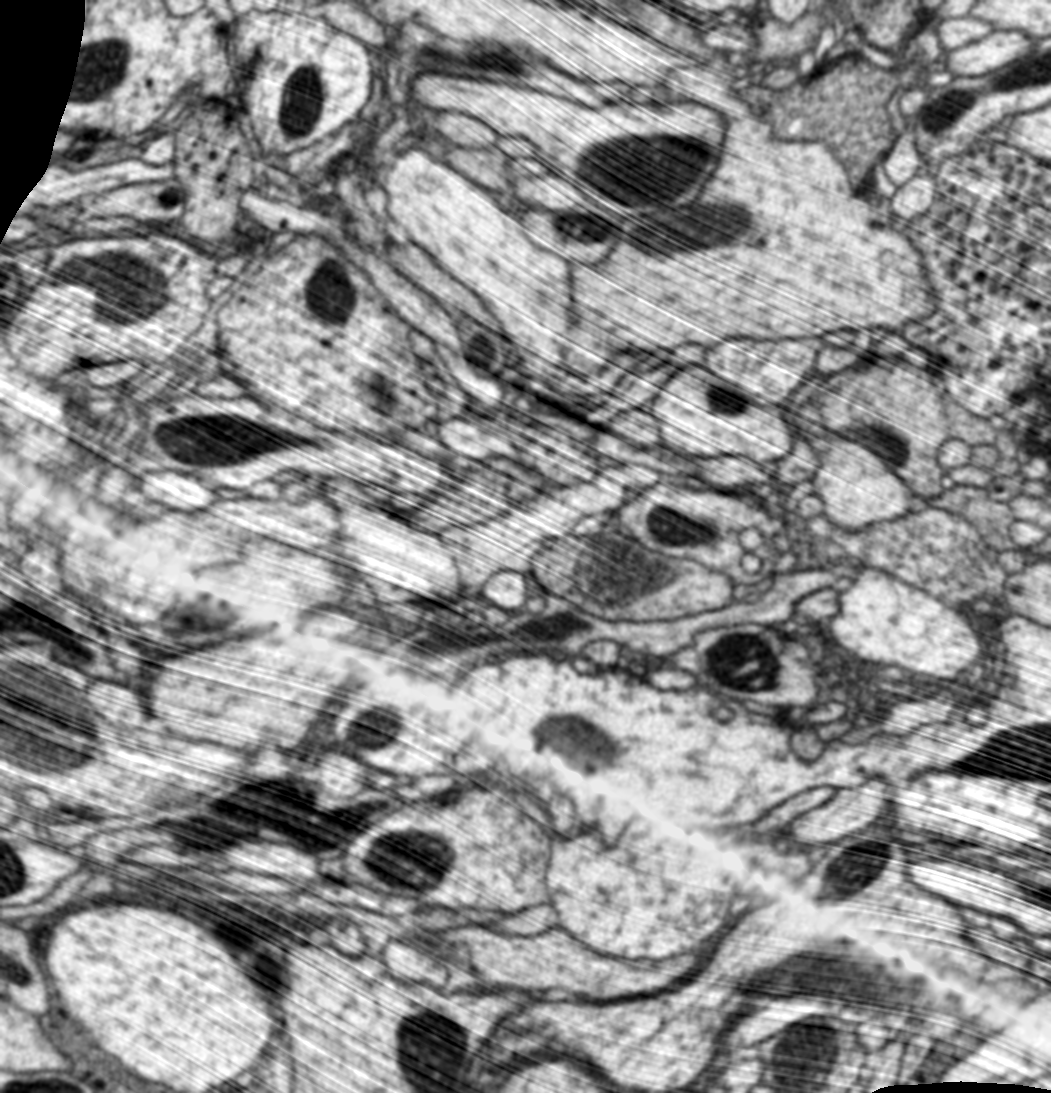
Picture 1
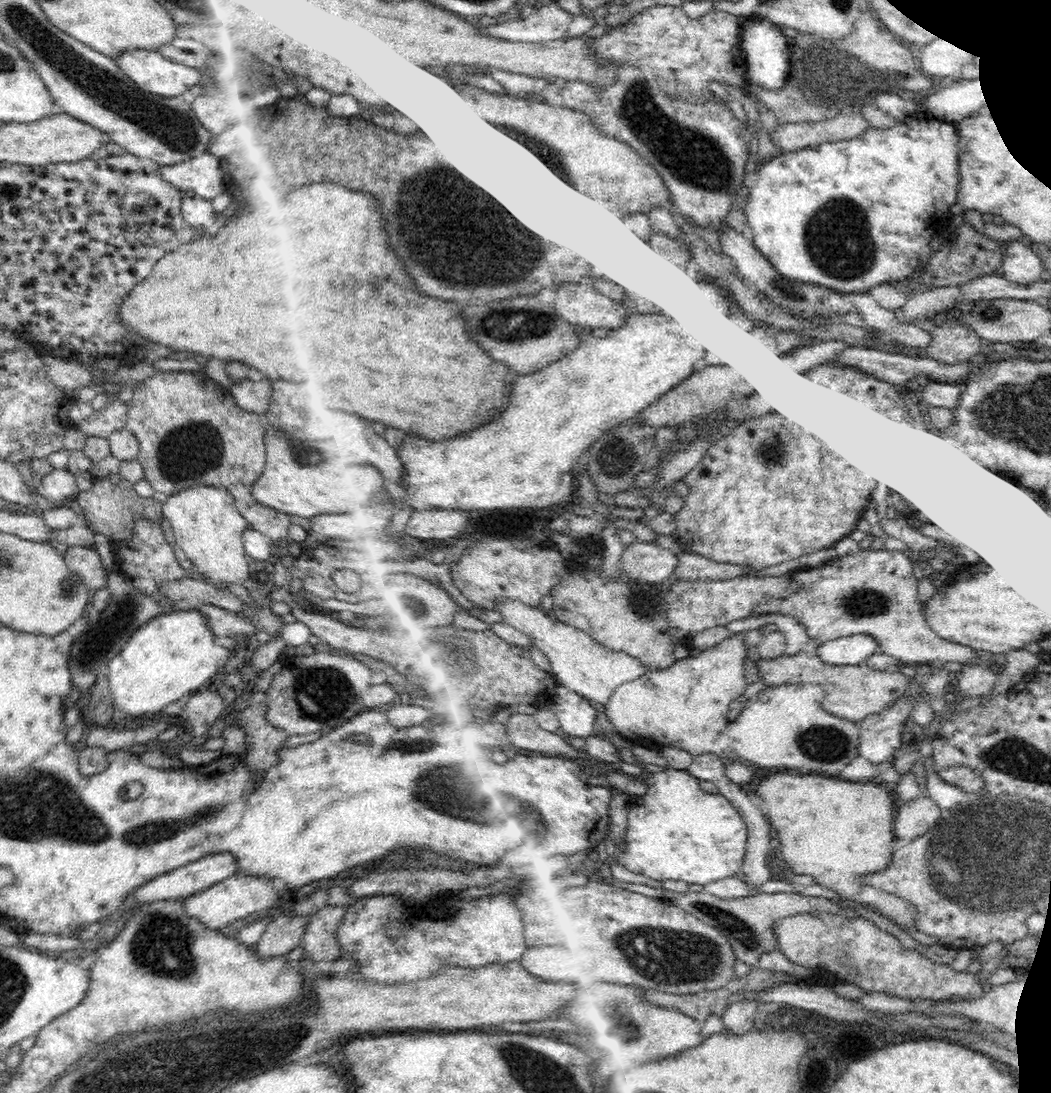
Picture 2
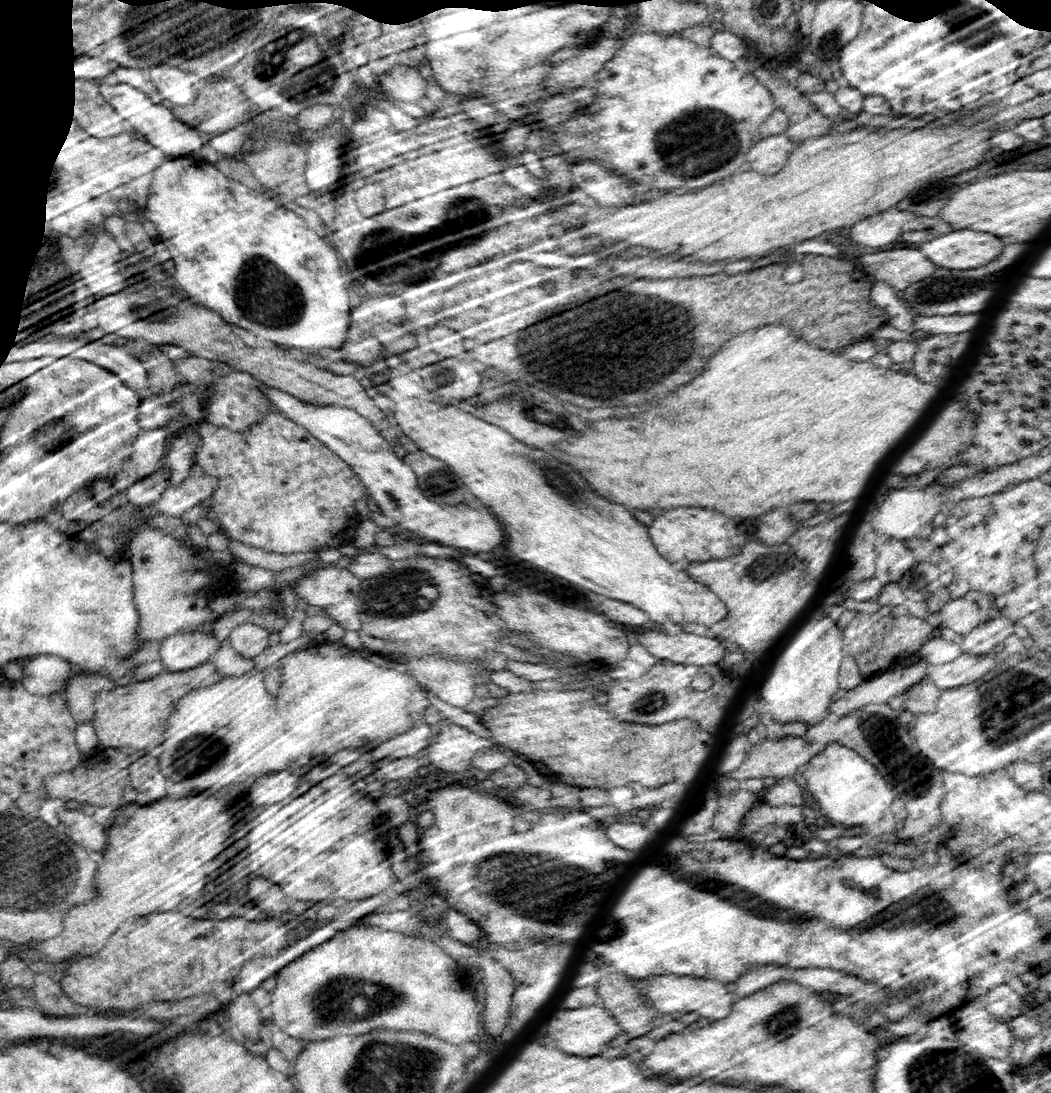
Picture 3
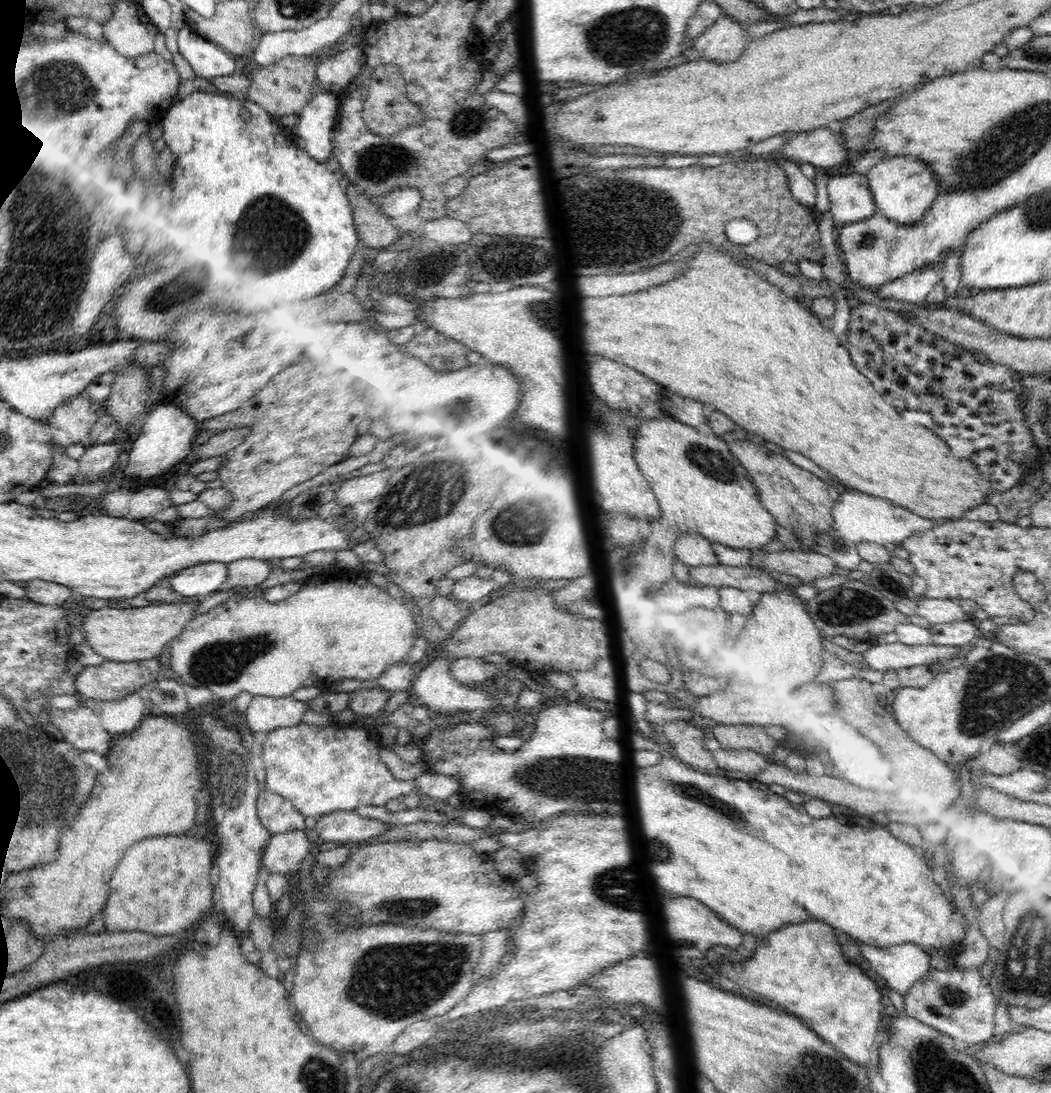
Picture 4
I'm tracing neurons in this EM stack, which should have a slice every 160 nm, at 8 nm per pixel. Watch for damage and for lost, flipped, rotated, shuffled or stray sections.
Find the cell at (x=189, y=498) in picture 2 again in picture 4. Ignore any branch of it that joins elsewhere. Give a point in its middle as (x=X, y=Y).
(x=785, y=647)

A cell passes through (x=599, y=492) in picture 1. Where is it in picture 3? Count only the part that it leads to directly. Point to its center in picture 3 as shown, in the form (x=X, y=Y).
(x=450, y=681)

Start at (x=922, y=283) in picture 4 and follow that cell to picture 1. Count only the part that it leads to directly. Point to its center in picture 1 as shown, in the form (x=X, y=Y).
(x=902, y=162)

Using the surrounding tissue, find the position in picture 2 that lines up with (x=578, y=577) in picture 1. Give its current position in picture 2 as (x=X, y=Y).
(x=496, y=672)

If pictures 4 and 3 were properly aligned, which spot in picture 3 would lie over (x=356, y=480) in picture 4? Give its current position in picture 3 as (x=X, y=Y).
(x=345, y=555)

